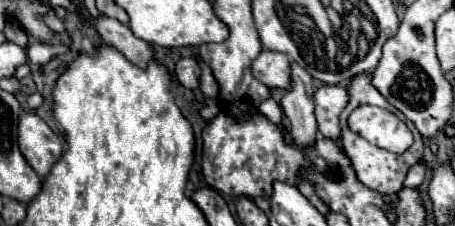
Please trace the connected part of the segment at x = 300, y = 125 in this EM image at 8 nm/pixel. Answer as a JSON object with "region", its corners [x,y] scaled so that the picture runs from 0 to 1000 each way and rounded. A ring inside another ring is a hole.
{"region":[[[648,270],[640,279],[640,385],[622,420],[618,473],[635,527],[644,624],[657,650],[688,633],[697,606],[697,535],[688,509],[688,341]]]}

